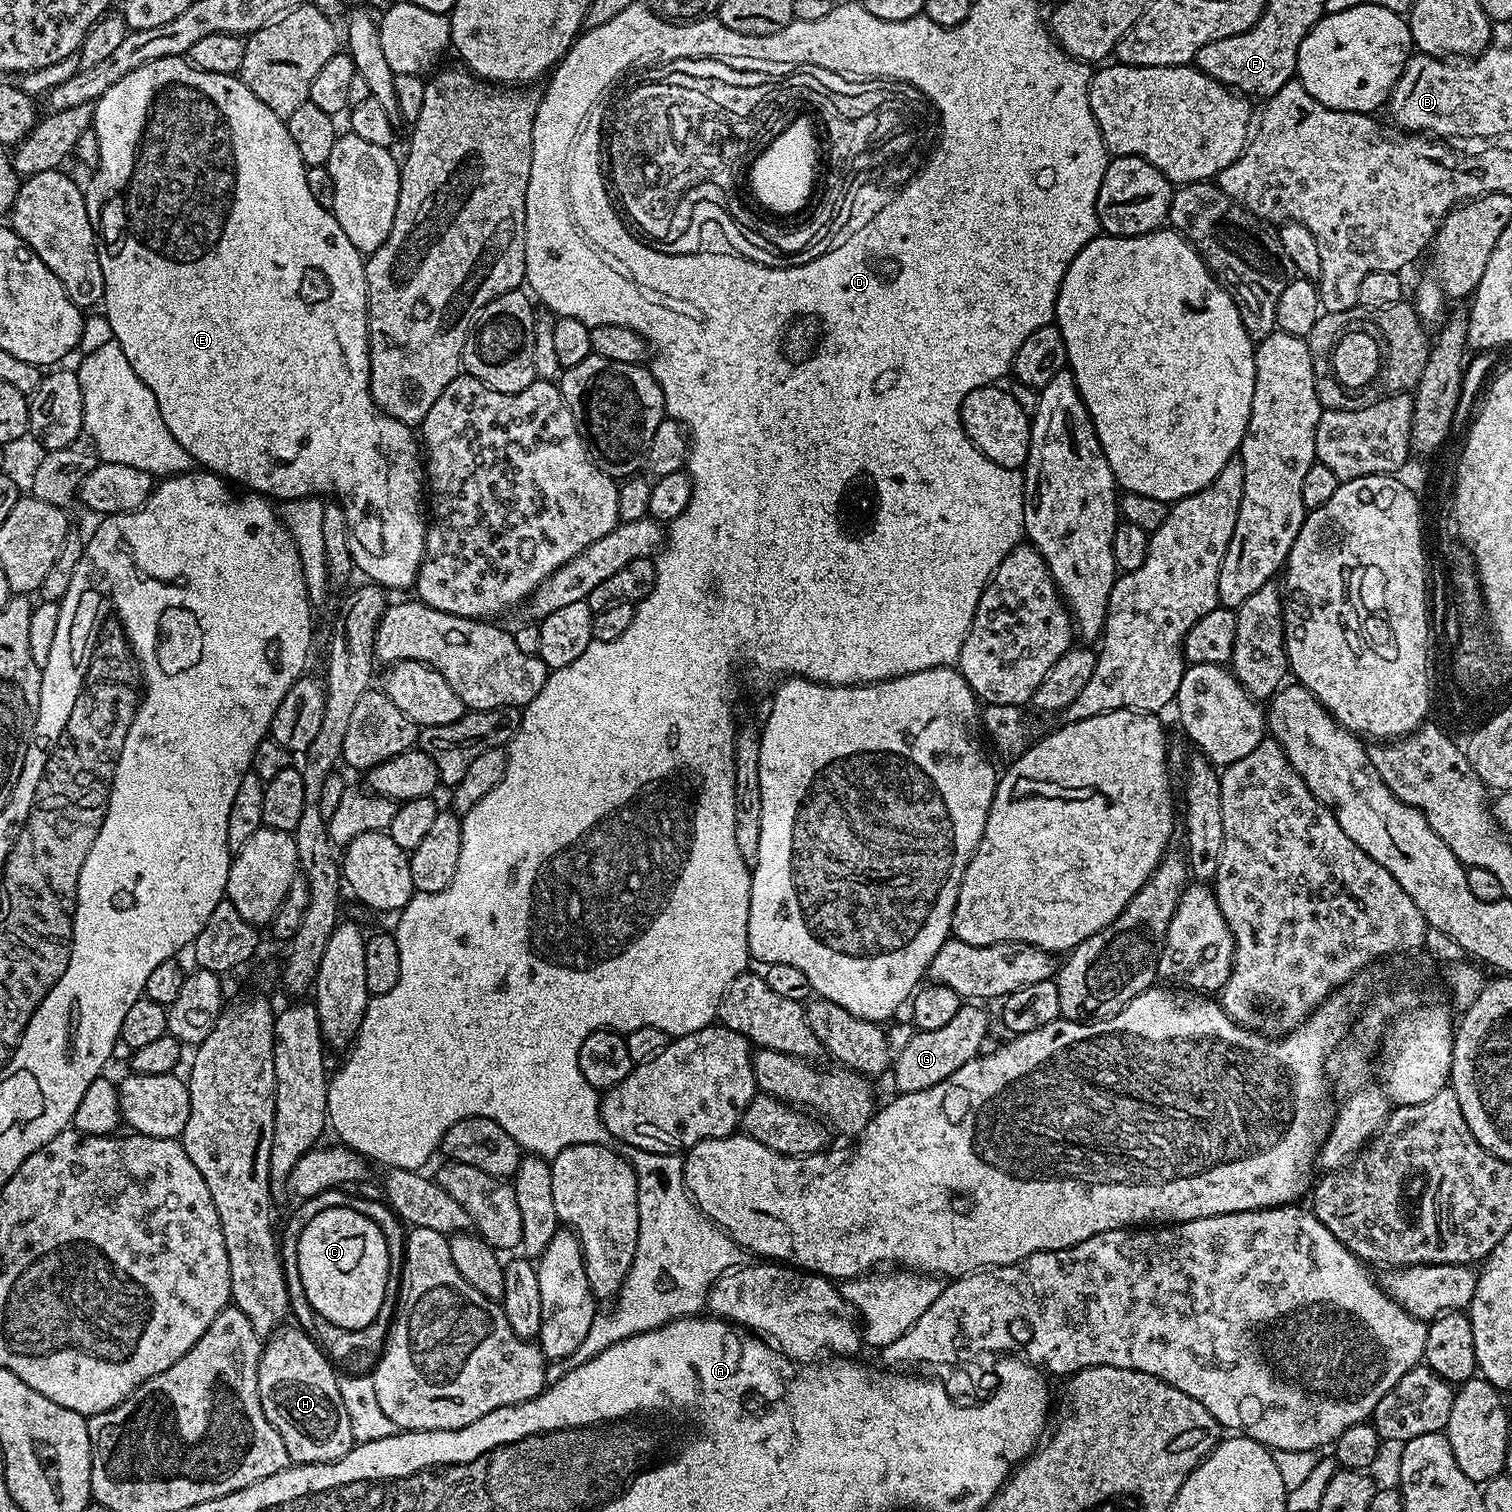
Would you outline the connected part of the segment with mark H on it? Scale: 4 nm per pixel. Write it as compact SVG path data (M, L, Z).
M281 1327L267 1337L258 1362L262 1414L278 1430L288 1459L295 1464L329 1464L355 1447L350 1414L342 1402L337 1369L307 1331Z

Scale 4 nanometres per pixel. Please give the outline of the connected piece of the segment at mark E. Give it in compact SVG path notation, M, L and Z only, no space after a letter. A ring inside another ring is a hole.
M171 56L170 58L158 58L154 62L146 62L146 66L138 66L138 70L130 70L126 78L118 78L106 94L102 94L94 101L92 110L92 128L98 136L98 161L96 168L91 173L92 181L86 184L86 195L84 201L90 214L92 229L96 231L96 253L98 262L102 266L102 278L104 279L104 298L102 309L108 315L108 328L111 339L117 340L122 346L122 351L126 353L126 358L130 358L130 366L134 366L134 374L150 386L154 398L158 398L158 406L162 410L162 422L166 422L166 427L174 438L182 445L182 450L186 450L192 455L193 461L201 469L215 472L217 477L225 481L233 482L237 480L240 484L245 484L253 493L259 494L265 498L271 498L276 502L286 500L297 500L324 492L337 492L339 499L344 506L346 522L348 523L348 535L350 537L348 545L352 555L352 563L357 569L365 572L367 579L373 584L380 585L385 590L391 588L411 589L416 583L416 575L420 569L420 564L424 561L424 543L428 533L429 521L426 519L426 468L422 463L422 448L418 443L411 427L394 418L390 418L382 412L374 402L372 391L370 390L370 358L368 357L368 287L366 286L366 274L364 273L365 257L356 249L354 242L346 238L342 226L338 226L335 216L329 209L318 206L318 201L310 195L310 190L306 183L306 174L308 168L302 162L302 154L298 154L298 146L294 146L294 138L290 138L288 125L250 86L246 86L239 75L230 74L210 74L206 70L198 70L188 63L184 56Z

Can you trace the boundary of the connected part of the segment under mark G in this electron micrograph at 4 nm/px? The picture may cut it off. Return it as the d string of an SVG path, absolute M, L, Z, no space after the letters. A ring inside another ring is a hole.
M976 1002L961 1003L958 1014L946 1022L946 1026L938 1030L916 1030L910 1042L902 1046L900 1051L895 1053L890 1064L890 1077L896 1083L895 1091L917 1092L918 1090L930 1090L930 1086L938 1086L954 1070L962 1070L966 1062L981 1055L980 1043L988 1036L988 1016L983 1012L981 1005Z

